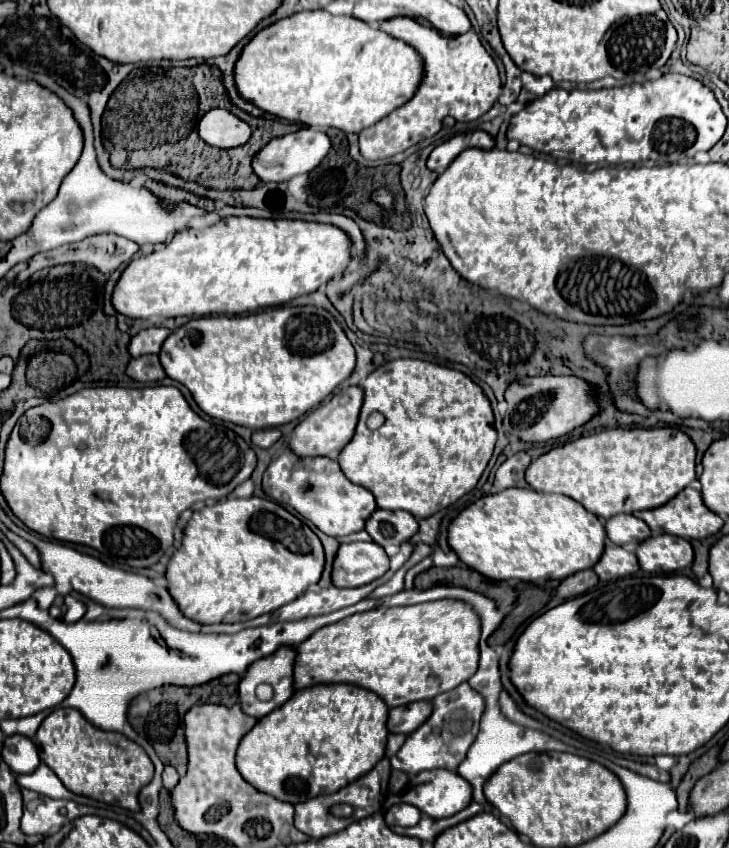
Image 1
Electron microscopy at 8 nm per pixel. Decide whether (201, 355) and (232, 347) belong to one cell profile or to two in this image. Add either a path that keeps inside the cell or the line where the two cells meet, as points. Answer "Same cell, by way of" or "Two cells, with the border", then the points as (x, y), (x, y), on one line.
Same cell, by way of (219, 347)

